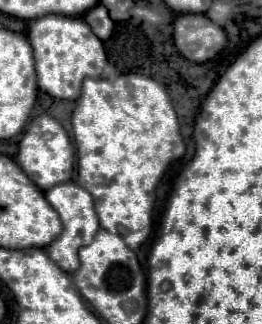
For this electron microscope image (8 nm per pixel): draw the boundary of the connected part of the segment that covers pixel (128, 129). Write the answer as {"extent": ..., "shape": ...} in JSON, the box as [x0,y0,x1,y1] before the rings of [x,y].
{"extent":[72,73,186,249],"shape":[[[128,73],[116,79],[86,79],[82,95],[72,113],[73,139],[77,152],[77,182],[94,197],[94,209],[100,227],[120,235],[128,247],[138,249],[150,235],[152,207],[156,201],[156,187],[162,179],[162,169],[182,157],[186,147],[180,135],[176,111],[164,87],[150,77]]]}

